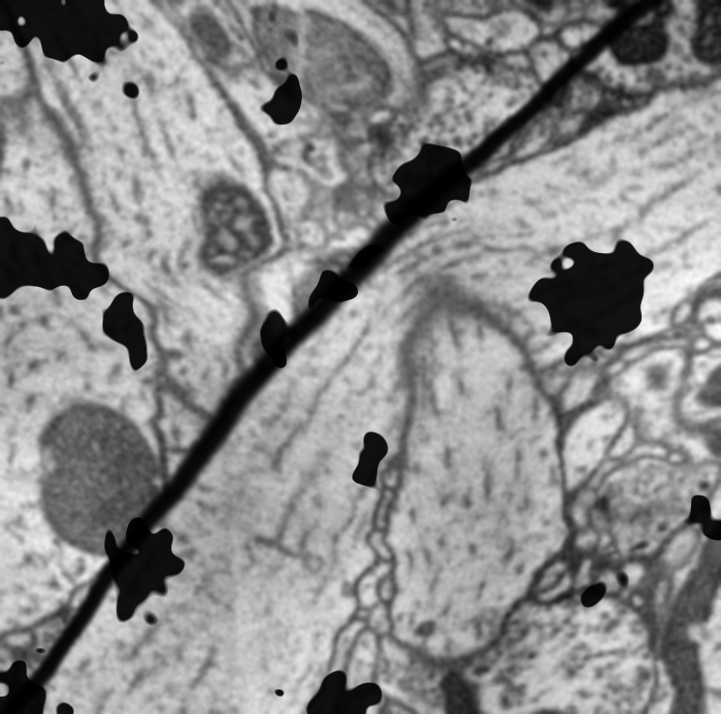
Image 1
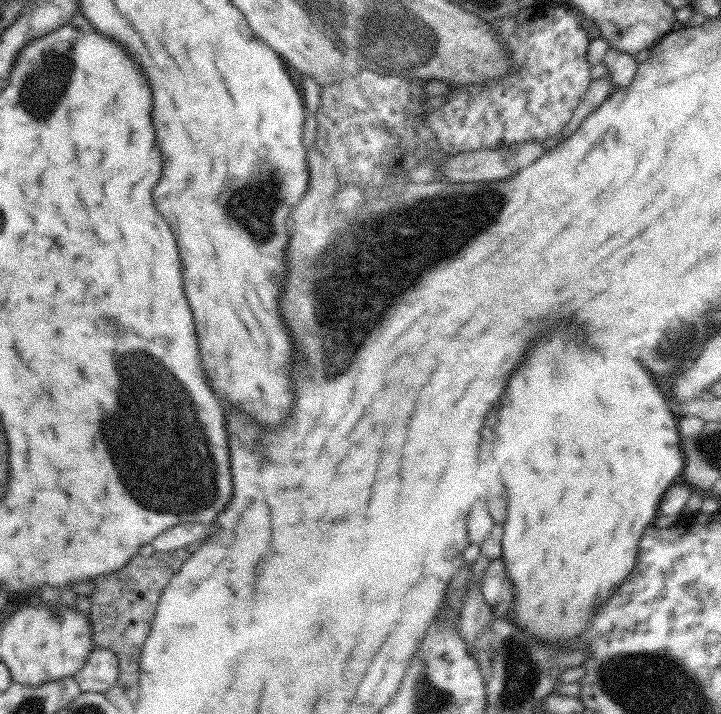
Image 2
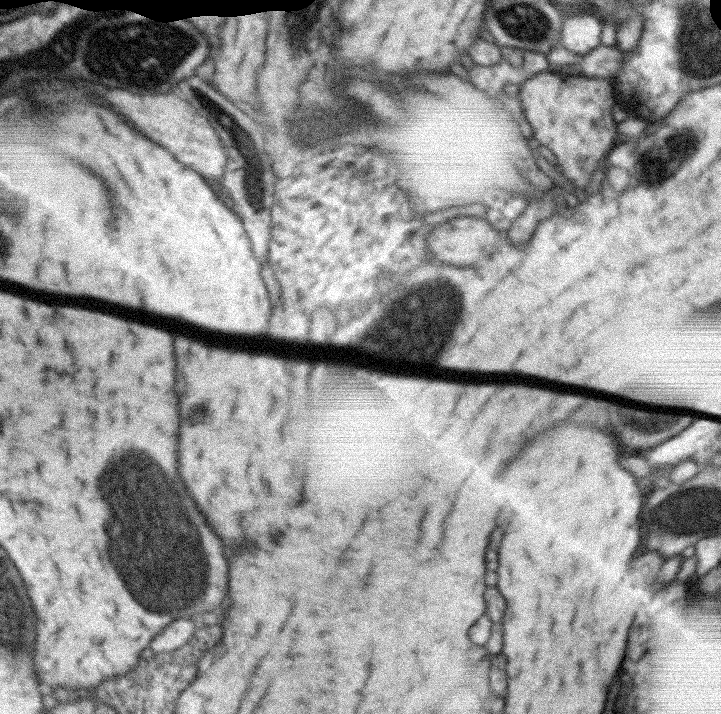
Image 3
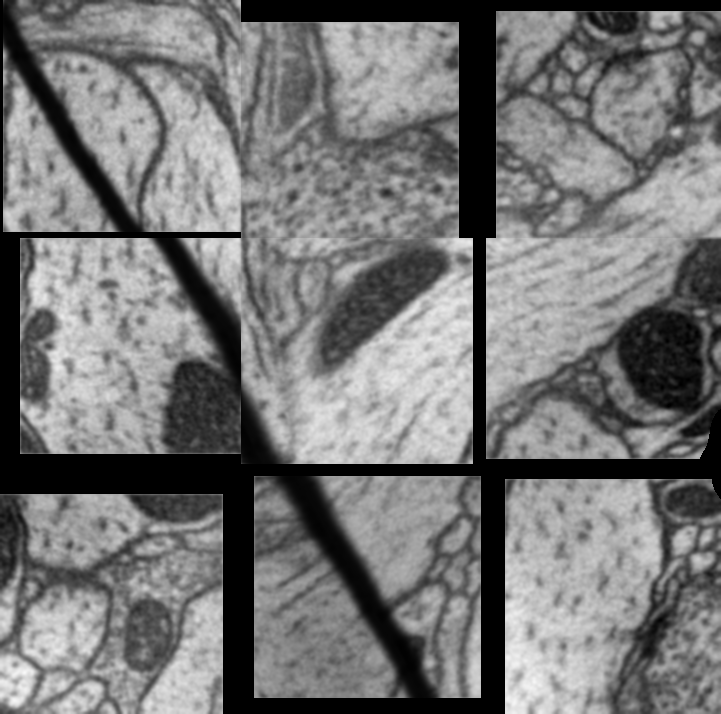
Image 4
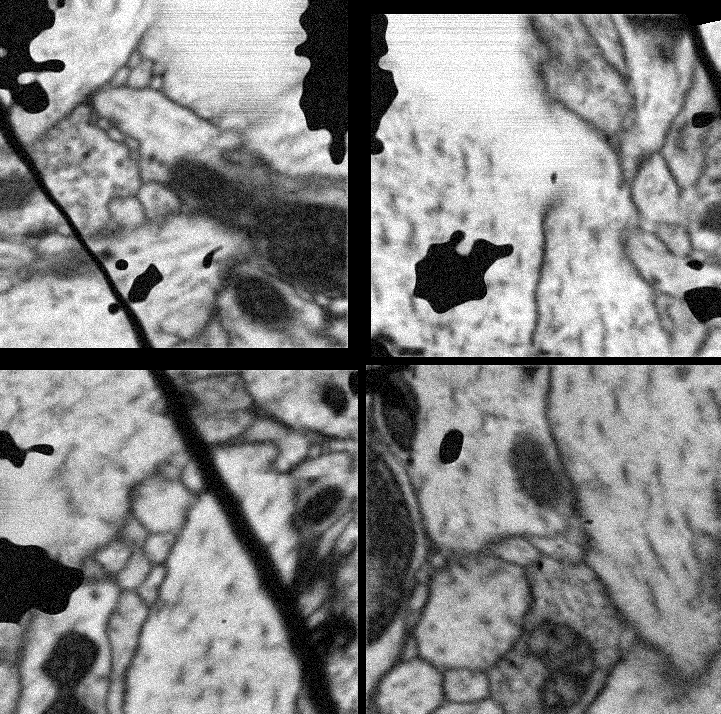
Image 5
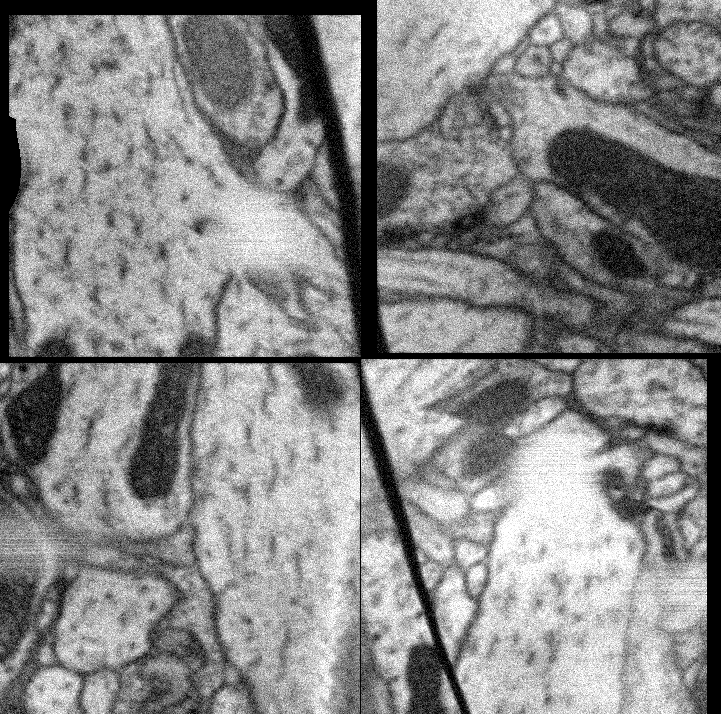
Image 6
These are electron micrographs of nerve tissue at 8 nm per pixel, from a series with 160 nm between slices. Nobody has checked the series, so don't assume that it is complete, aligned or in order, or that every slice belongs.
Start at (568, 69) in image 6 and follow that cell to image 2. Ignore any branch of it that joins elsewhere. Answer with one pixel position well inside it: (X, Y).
(633, 17)

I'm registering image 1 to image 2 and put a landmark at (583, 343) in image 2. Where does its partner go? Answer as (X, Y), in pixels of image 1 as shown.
(500, 382)

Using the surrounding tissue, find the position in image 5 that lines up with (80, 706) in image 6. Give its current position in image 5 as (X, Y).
(448, 687)

